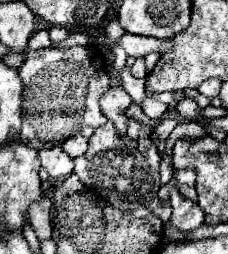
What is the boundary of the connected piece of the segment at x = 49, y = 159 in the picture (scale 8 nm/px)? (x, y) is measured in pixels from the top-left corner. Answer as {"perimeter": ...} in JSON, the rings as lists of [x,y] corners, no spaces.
{"perimeter":[[[60,146],[54,148],[42,148],[38,152],[42,168],[52,176],[52,178],[66,178],[70,176],[74,168],[74,160],[66,156],[66,152]]]}

